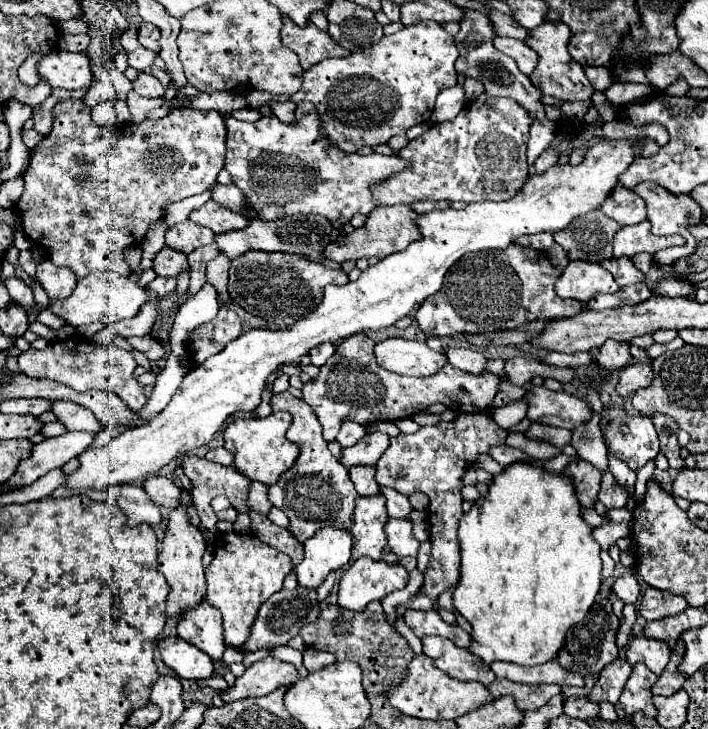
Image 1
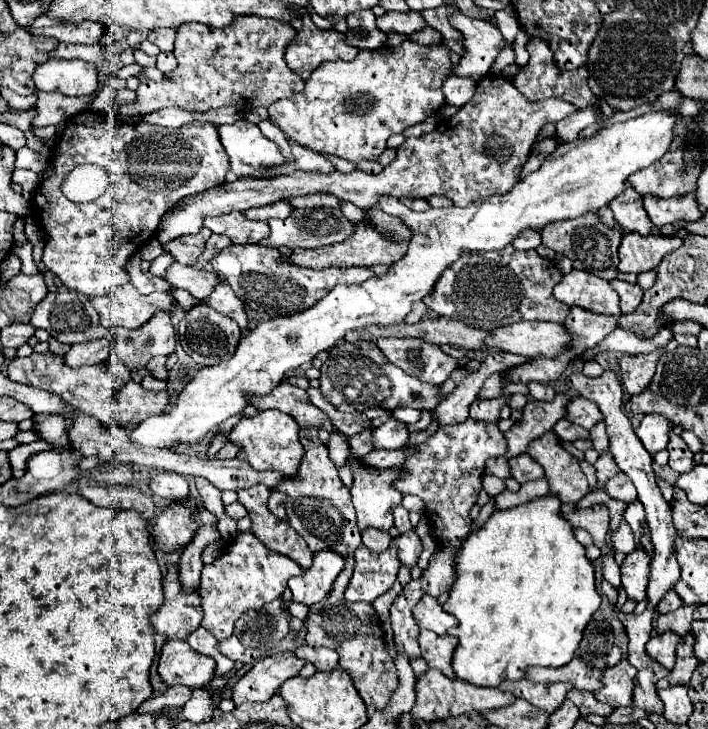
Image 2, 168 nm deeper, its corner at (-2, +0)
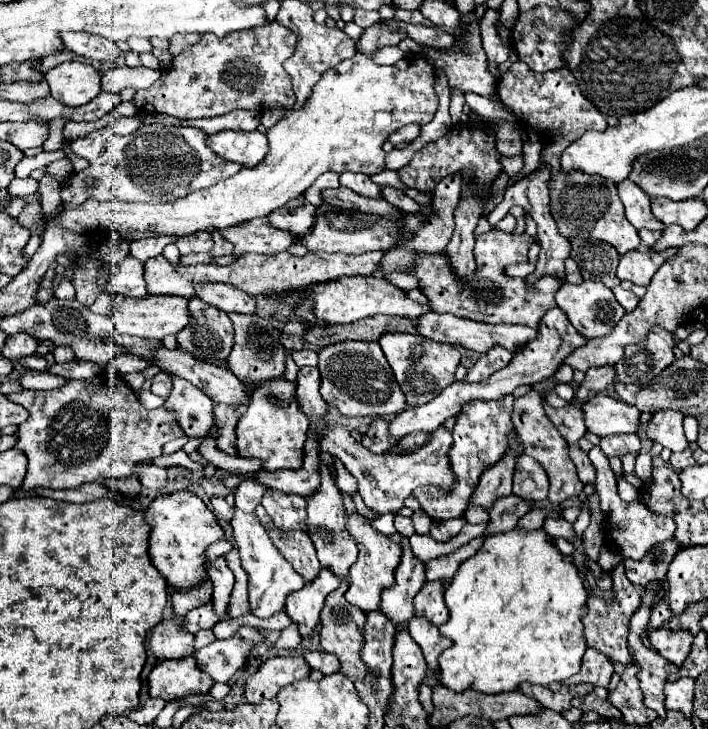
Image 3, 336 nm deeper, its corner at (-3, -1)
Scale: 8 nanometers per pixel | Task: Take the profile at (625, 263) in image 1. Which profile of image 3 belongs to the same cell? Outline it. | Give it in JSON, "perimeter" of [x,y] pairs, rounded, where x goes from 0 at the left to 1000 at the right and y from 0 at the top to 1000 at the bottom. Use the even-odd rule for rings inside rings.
{"perimeter":[[[869,392],[869,395],[866,395],[866,403],[869,403],[871,414],[874,414],[886,428],[891,428],[891,425],[903,417],[903,409],[900,409],[891,398],[880,398],[877,392]]]}

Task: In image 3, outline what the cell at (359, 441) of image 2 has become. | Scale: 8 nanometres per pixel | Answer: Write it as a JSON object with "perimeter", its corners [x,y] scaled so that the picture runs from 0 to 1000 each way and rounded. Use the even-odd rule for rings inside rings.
{"perimeter":[[[527,576],[524,584],[521,584],[521,590],[513,595],[510,609],[518,617],[524,617],[524,620],[538,623],[538,620],[547,620],[549,612],[561,609],[564,604],[566,601],[561,601],[561,598],[555,598],[549,593],[549,579],[544,579],[544,576]]]}

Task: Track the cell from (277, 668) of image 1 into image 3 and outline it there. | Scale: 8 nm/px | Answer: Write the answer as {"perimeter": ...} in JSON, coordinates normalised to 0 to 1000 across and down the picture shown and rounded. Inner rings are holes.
{"perimeter":[[[422,897],[380,903],[357,927],[352,927],[346,938],[346,957],[355,966],[366,966],[369,960],[386,960],[397,944],[417,933],[434,930],[436,925],[439,916],[434,916],[434,908]]]}

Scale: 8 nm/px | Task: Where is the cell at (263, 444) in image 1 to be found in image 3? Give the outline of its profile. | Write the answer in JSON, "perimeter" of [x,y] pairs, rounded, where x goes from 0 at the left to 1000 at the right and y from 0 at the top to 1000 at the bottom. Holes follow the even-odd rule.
{"perimeter":[[[391,519],[391,521],[380,521],[371,524],[360,540],[355,543],[355,551],[349,557],[349,562],[340,568],[338,584],[335,584],[335,617],[338,626],[343,628],[366,628],[371,631],[371,642],[377,647],[386,645],[403,645],[403,642],[422,642],[422,636],[428,636],[428,609],[434,601],[434,571],[422,562],[419,549],[414,546],[417,532],[414,524]],[[380,540],[386,540],[386,546],[391,549],[405,549],[408,560],[394,560],[388,551],[383,551]]]}

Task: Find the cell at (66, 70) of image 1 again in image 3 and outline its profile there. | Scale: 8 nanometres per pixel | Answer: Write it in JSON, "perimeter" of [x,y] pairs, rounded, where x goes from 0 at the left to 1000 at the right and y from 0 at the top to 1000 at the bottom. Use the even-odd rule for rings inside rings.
{"perimeter":[[[89,85],[64,102],[72,132],[95,145],[117,145],[143,126],[140,99],[120,85]]]}

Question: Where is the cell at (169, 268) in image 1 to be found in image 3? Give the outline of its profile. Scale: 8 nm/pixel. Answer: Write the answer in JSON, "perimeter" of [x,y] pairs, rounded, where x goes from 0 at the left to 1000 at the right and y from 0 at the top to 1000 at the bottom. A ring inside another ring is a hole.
{"perimeter":[[[290,390],[281,395],[278,406],[290,412],[298,420],[306,420],[318,428],[335,428],[335,431],[360,431],[363,417],[357,406],[349,406],[346,401],[338,401],[335,395],[326,395],[326,390]]]}

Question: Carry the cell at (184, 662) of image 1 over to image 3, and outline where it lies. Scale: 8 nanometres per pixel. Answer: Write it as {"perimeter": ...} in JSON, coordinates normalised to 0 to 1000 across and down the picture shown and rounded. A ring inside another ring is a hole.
{"perimeter":[[[273,900],[264,905],[236,905],[236,911],[222,911],[210,925],[210,955],[230,957],[233,963],[292,952],[298,941],[298,927],[275,916]]]}

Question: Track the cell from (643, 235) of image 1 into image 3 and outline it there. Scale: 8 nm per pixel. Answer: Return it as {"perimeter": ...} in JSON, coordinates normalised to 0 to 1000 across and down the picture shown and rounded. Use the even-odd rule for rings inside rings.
{"perimeter":[[[903,340],[903,346],[886,346],[877,351],[871,365],[871,381],[888,384],[900,392],[917,392],[922,376],[939,362],[956,340],[945,340],[939,346],[919,346],[917,340]]]}

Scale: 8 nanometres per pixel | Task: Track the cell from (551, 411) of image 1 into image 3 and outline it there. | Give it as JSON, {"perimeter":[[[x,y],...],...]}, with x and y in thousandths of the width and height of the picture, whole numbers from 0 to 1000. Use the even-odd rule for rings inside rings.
{"perimeter":[[[857,540],[835,543],[823,554],[823,565],[829,590],[849,601],[860,595],[886,595],[903,590],[905,565],[897,557],[880,549],[869,549]]]}

